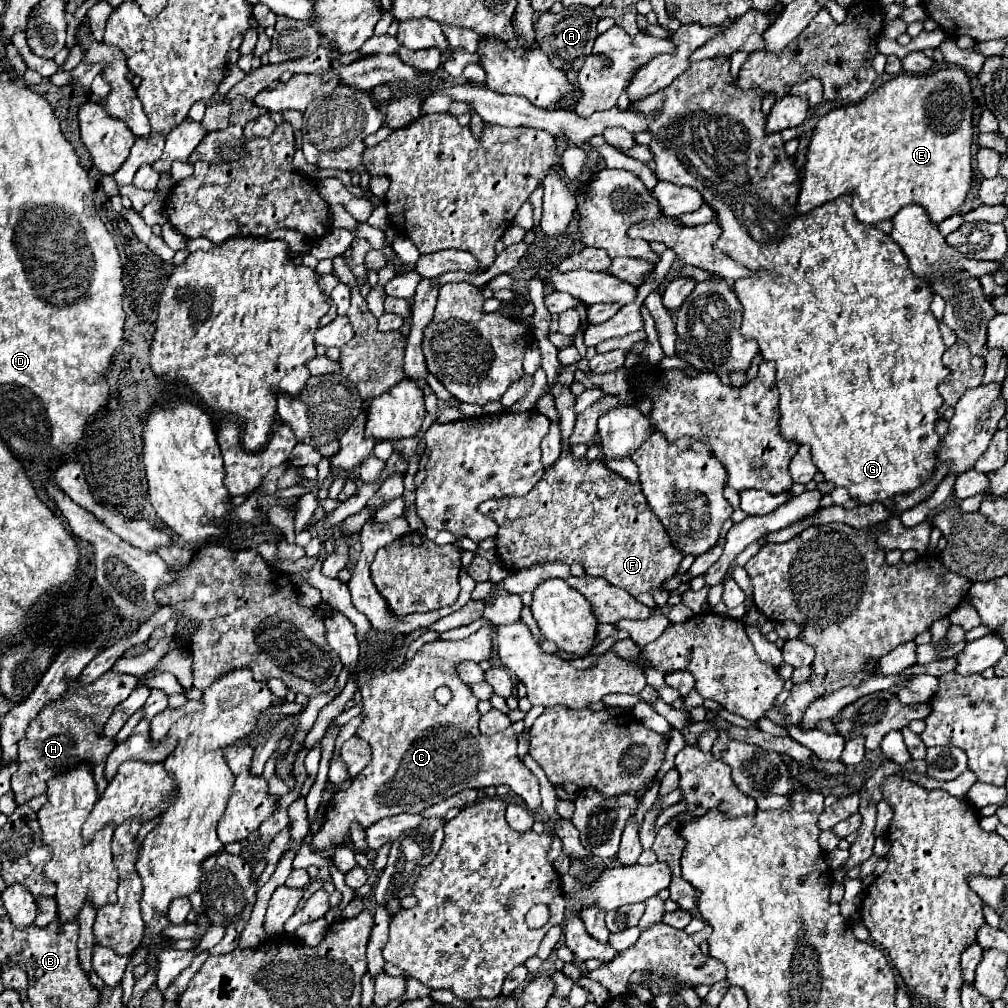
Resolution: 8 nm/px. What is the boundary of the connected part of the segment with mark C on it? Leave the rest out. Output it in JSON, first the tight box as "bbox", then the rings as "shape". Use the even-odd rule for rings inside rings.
{"bbox":[311,623,541,853],"shape":[[[487,623],[473,635],[461,639],[461,641],[443,641],[437,639],[433,643],[425,643],[415,657],[407,659],[401,667],[393,671],[379,671],[373,673],[369,681],[361,685],[363,695],[363,709],[361,709],[361,725],[357,727],[355,735],[365,739],[371,745],[373,759],[371,763],[351,781],[351,787],[345,791],[337,791],[333,799],[329,801],[325,809],[325,821],[319,831],[311,833],[311,849],[319,853],[329,853],[337,845],[345,845],[345,837],[351,833],[351,823],[359,823],[363,829],[371,827],[371,823],[381,821],[391,815],[399,813],[419,813],[463,789],[479,789],[487,785],[509,785],[519,797],[525,799],[527,807],[537,813],[541,807],[539,797],[539,781],[537,777],[519,761],[517,757],[517,737],[511,727],[495,733],[495,735],[483,735],[479,731],[479,717],[477,711],[479,699],[473,695],[469,685],[465,685],[459,675],[457,667],[463,661],[487,661],[493,655],[493,639],[495,639],[495,625]],[[437,687],[449,687],[451,689],[451,701],[447,705],[439,705],[435,701],[435,689]]]}

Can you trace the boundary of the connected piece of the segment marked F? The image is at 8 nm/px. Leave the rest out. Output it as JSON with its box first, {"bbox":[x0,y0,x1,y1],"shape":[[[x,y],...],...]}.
{"bbox":[479,275,683,597],"shape":[[[533,275],[529,281],[529,301],[535,305],[535,313],[533,313],[533,327],[535,327],[535,341],[537,347],[543,355],[543,369],[547,373],[547,381],[549,381],[549,393],[555,397],[557,403],[557,411],[559,411],[559,427],[561,427],[561,435],[563,435],[563,453],[559,457],[559,461],[555,461],[551,465],[551,469],[545,471],[543,479],[523,497],[501,497],[501,499],[489,499],[483,501],[479,505],[479,511],[487,517],[491,517],[497,525],[497,561],[509,571],[519,571],[519,569],[529,569],[531,565],[543,565],[543,563],[565,563],[565,565],[573,565],[579,563],[583,565],[587,575],[593,577],[603,577],[607,579],[611,585],[621,587],[625,591],[629,591],[633,597],[637,597],[639,593],[651,591],[661,587],[663,579],[675,575],[683,555],[671,545],[669,535],[665,533],[663,525],[657,521],[655,513],[651,511],[647,499],[641,493],[641,485],[639,483],[629,483],[623,477],[619,477],[615,471],[611,471],[601,459],[595,461],[587,461],[587,459],[573,459],[571,457],[571,447],[569,447],[569,435],[571,429],[575,425],[575,397],[571,393],[569,387],[561,387],[555,385],[557,381],[557,369],[559,369],[559,361],[557,361],[557,347],[549,341],[549,321],[551,321],[551,313],[545,309],[543,305],[543,283],[537,281],[537,277]]]}

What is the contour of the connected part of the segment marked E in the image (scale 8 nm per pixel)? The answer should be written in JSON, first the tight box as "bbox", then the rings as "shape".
{"bbox":[797,67,973,225],"shape":[[[959,67],[939,69],[931,75],[899,75],[859,103],[833,109],[817,123],[807,147],[797,211],[811,211],[839,195],[851,195],[851,207],[853,211],[859,211],[859,221],[865,225],[893,219],[899,209],[911,203],[921,205],[933,223],[945,221],[959,213],[973,179],[971,117],[971,85],[967,73]]]}

